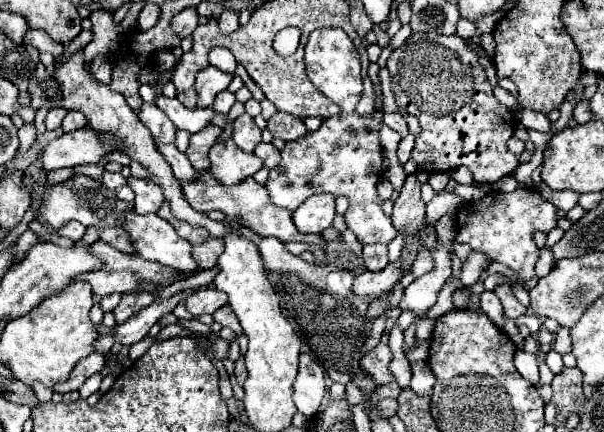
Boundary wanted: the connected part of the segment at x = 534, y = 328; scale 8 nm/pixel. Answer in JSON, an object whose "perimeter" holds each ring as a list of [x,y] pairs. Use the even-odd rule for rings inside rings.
{"perimeter":[[[529,314],[518,317],[514,321],[517,326],[520,326],[523,324],[527,325],[531,334],[537,333],[542,324],[539,318],[537,318],[536,316],[534,317],[533,315],[529,315]]]}

